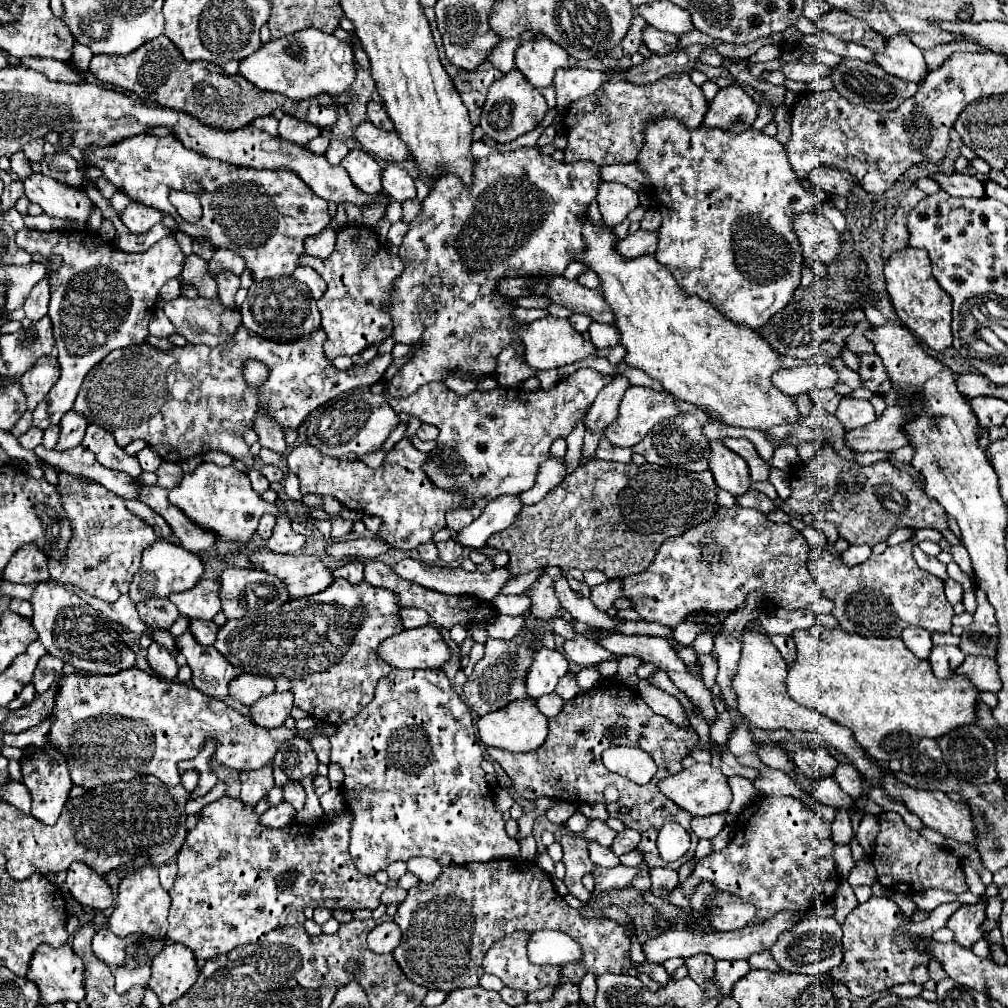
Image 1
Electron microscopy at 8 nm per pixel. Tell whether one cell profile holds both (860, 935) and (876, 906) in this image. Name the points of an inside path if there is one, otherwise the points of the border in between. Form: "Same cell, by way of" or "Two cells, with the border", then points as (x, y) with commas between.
Same cell, by way of (873, 925)

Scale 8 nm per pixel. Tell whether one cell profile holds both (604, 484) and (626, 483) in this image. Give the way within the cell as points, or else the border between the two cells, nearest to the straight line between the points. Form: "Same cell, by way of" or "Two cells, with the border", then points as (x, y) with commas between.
Same cell, by way of (614, 484)

